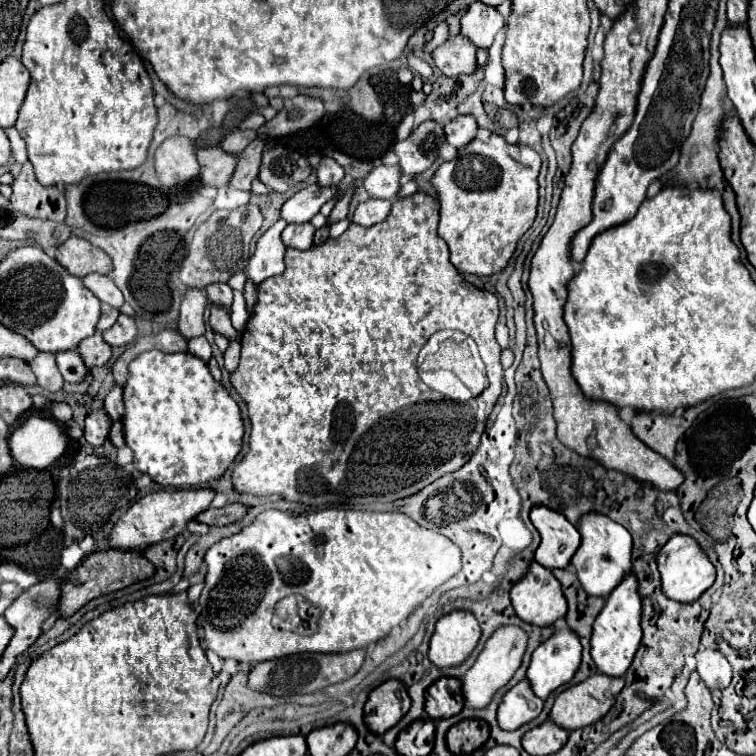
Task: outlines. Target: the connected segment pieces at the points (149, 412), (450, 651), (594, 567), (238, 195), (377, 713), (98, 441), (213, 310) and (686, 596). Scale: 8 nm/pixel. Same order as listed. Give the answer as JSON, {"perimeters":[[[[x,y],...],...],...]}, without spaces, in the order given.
{"perimeters":[[[[160,350],[142,352],[128,366],[128,380],[124,384],[124,438],[126,446],[134,452],[134,466],[148,474],[160,486],[172,488],[198,488],[206,482],[218,480],[242,450],[244,420],[238,402],[228,390],[216,382],[208,364],[188,352],[166,354]]],[[[452,610],[436,622],[428,658],[436,666],[456,666],[472,654],[480,640],[480,624],[468,610]]],[[[588,512],[580,516],[576,528],[580,532],[582,542],[570,564],[576,568],[578,580],[588,594],[608,596],[620,584],[624,574],[632,570],[632,538],[624,526],[600,512]]],[[[222,186],[222,188],[218,188],[214,206],[216,206],[216,208],[224,208],[224,210],[234,210],[234,208],[244,206],[244,204],[248,204],[248,202],[250,202],[250,192],[236,190],[236,188],[232,188],[232,186]]],[[[392,678],[382,682],[370,692],[370,698],[364,706],[364,718],[368,722],[368,728],[374,734],[384,734],[406,716],[410,704],[412,700],[408,696],[408,690],[400,680]]],[[[104,408],[94,410],[92,414],[88,414],[86,418],[86,426],[84,426],[84,438],[96,448],[102,446],[108,438],[110,426],[108,426],[108,414]]],[[[218,304],[210,306],[210,326],[214,332],[220,332],[230,340],[236,338],[238,334],[230,324],[230,312],[226,310],[226,306],[218,306]]],[[[674,534],[668,544],[658,552],[658,570],[662,576],[662,592],[676,602],[694,602],[716,580],[716,568],[700,548],[700,544],[688,534]]]]}

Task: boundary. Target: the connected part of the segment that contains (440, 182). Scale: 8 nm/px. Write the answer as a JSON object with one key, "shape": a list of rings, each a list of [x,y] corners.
{"shape":[[[492,134],[488,142],[480,142],[474,138],[464,146],[464,154],[460,152],[454,160],[444,162],[436,174],[432,176],[432,186],[438,194],[440,202],[440,222],[438,236],[450,248],[450,262],[462,274],[474,276],[490,276],[506,268],[510,256],[516,250],[518,238],[532,226],[536,218],[538,206],[538,172],[540,172],[540,156],[528,146],[510,146],[502,136]]]}

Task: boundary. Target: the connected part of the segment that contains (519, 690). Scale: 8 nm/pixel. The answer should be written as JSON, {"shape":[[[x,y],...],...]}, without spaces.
{"shape":[[[528,680],[510,688],[498,706],[498,724],[502,730],[516,730],[542,712],[544,700],[538,698]]]}

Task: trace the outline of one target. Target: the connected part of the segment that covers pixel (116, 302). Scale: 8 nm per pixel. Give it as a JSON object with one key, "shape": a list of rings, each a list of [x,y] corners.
{"shape":[[[88,274],[82,278],[84,286],[104,304],[112,306],[112,308],[120,308],[124,304],[122,292],[118,290],[118,286],[114,284],[112,276],[100,276],[100,274]]]}

